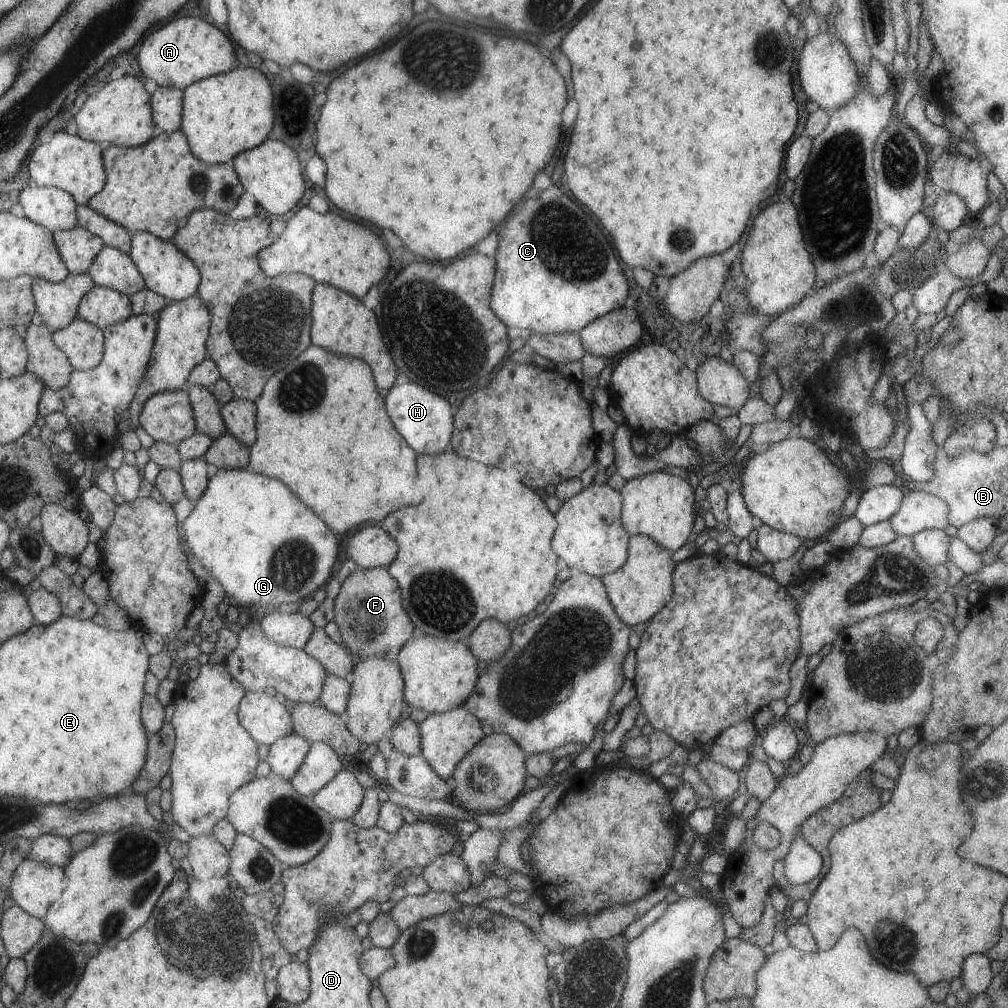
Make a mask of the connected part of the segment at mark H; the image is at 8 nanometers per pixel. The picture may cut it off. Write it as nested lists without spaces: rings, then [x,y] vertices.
[[[413,382],[407,384],[395,384],[387,396],[385,396],[385,408],[387,414],[397,428],[397,432],[403,436],[403,440],[418,454],[437,455],[450,450],[452,434],[453,414],[447,400],[441,396],[429,392],[427,388],[421,388]]]

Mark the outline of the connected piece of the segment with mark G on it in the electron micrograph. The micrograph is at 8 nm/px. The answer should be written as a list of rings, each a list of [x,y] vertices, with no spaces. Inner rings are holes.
[[[218,469],[215,474],[208,479],[206,490],[203,495],[194,503],[191,513],[181,522],[179,527],[181,541],[184,541],[191,554],[199,560],[199,564],[221,584],[226,601],[230,601],[235,607],[248,608],[250,611],[265,611],[271,608],[277,608],[280,604],[291,604],[310,598],[316,590],[323,588],[329,579],[334,576],[334,562],[337,558],[337,540],[335,534],[307,508],[303,506],[295,494],[289,491],[289,488],[279,480],[273,480],[267,476],[255,473],[248,469]]]

